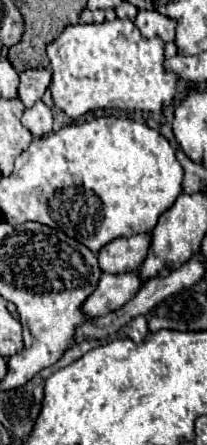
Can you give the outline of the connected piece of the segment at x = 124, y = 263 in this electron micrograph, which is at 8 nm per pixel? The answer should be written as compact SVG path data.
M149 233L113 239L99 251L99 265L105 273L137 271L143 265L149 247L151 247Z

